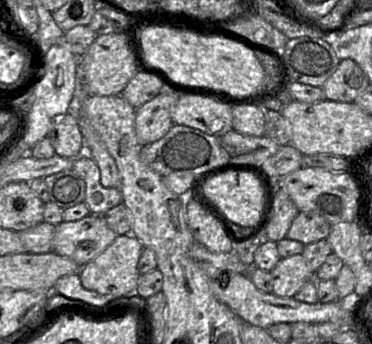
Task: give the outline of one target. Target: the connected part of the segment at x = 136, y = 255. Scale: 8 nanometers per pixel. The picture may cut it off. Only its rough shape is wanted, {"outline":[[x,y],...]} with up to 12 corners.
{"outline":[[117,236],[80,268],[82,286],[114,300],[137,295],[143,244]]}

